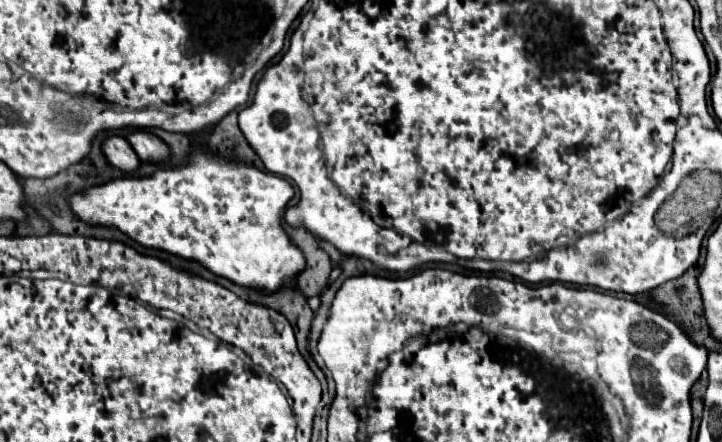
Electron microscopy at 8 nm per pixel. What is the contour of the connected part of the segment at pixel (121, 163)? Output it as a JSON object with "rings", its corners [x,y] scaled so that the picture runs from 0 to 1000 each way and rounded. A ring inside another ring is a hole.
{"rings":[[[152,305],[144,314],[141,324],[141,351],[147,355],[147,364],[175,391],[183,391],[191,382],[191,355],[186,346],[186,337],[180,333],[180,324],[166,310],[166,305]]]}

